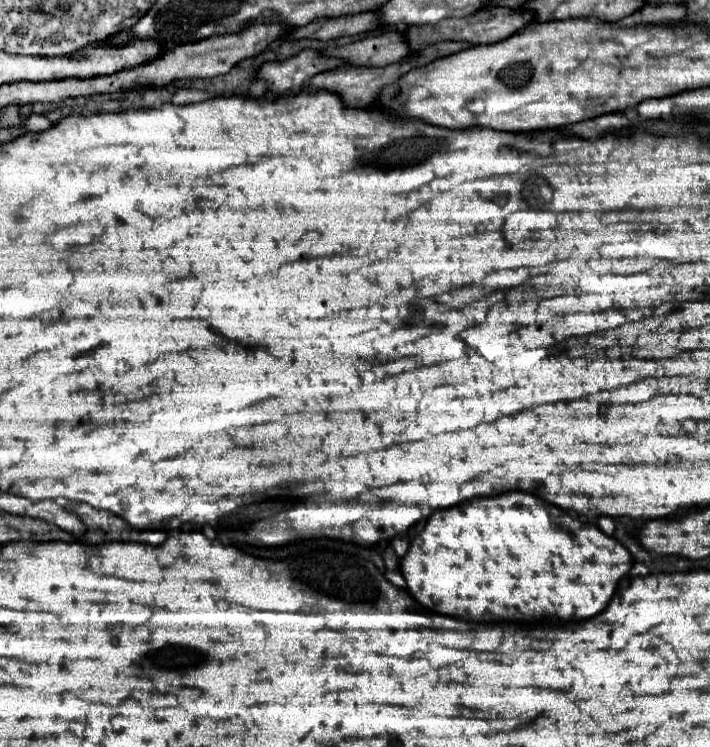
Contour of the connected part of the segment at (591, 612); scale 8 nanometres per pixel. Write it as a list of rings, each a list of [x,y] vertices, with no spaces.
[[[509,491],[489,497],[473,498],[468,502],[450,506],[450,508],[440,508],[436,510],[428,522],[426,528],[416,536],[416,546],[414,542],[410,542],[410,548],[406,552],[406,556],[400,560],[400,572],[406,580],[406,590],[412,594],[412,598],[416,602],[420,602],[426,610],[436,612],[436,614],[446,614],[446,616],[458,616],[470,622],[480,622],[484,620],[488,614],[496,618],[496,622],[502,620],[520,620],[520,622],[532,622],[532,620],[548,620],[542,616],[556,616],[552,620],[560,620],[560,622],[574,622],[574,620],[584,620],[584,618],[592,618],[596,614],[600,614],[608,600],[614,596],[614,590],[620,582],[620,578],[624,578],[630,568],[632,568],[632,556],[626,550],[624,544],[620,544],[614,536],[608,536],[604,532],[600,532],[600,528],[596,524],[590,522],[582,522],[580,518],[572,516],[566,510],[560,510],[548,502],[544,502],[539,496],[533,493],[515,494],[519,491]]]

